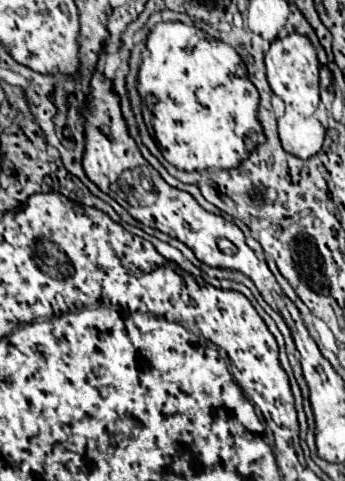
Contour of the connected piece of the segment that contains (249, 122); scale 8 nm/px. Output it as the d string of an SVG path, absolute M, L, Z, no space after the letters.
M158 22L146 40L148 56L142 58L136 88L142 100L142 116L162 156L180 170L234 168L260 144L262 128L256 118L258 90L248 80L246 66L236 50L196 26L182 22Z

